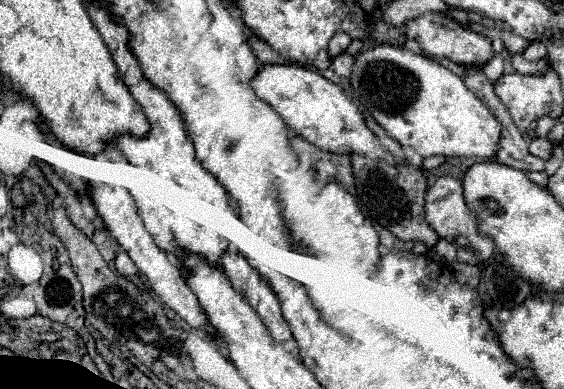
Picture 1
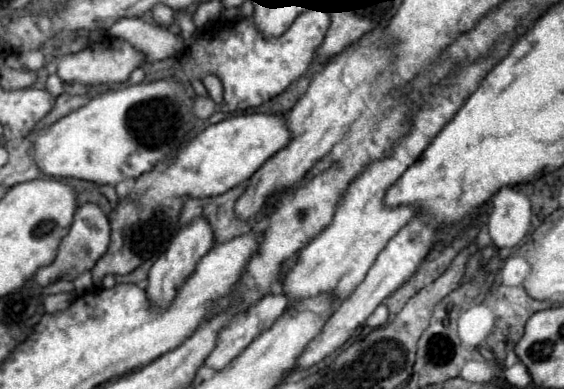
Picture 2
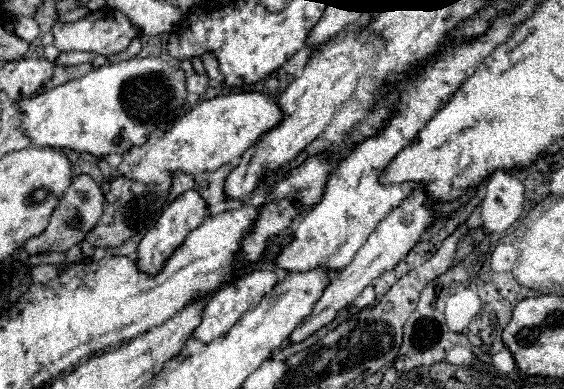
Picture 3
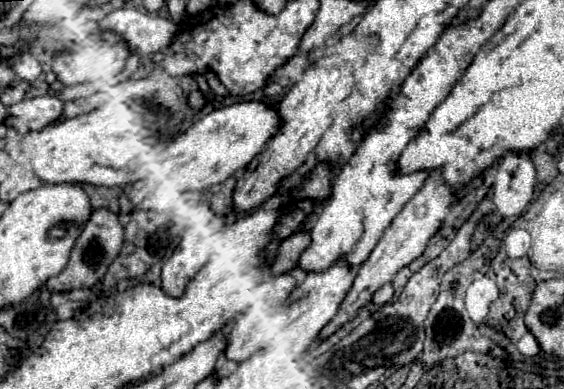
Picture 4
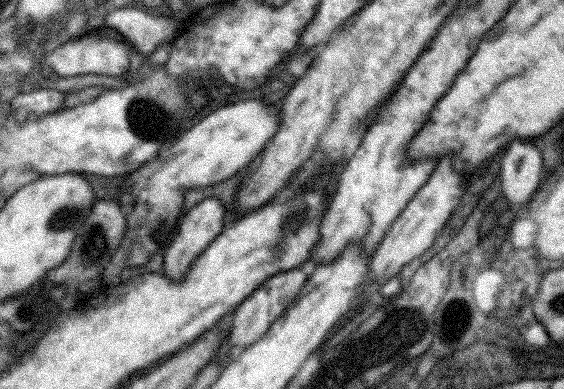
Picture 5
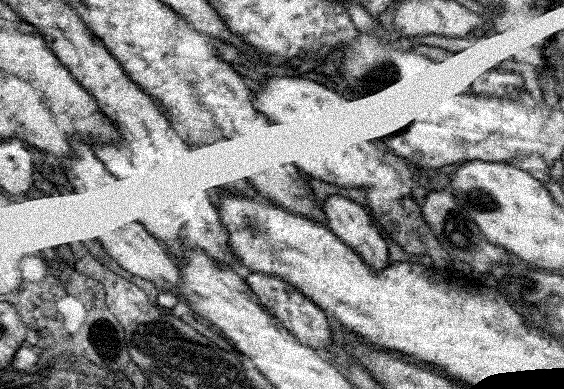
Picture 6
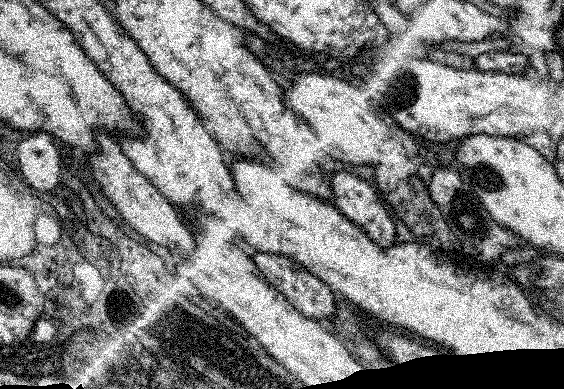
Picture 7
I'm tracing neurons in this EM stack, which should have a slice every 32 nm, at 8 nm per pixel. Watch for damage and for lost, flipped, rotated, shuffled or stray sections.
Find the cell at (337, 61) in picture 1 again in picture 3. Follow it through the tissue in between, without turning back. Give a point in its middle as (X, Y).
(197, 84)

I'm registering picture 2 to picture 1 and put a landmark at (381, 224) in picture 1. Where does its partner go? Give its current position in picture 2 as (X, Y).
(148, 258)

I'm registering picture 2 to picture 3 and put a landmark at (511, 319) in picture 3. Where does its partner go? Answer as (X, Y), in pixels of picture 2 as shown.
(523, 333)

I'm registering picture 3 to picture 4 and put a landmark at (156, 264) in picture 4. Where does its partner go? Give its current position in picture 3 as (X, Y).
(134, 237)

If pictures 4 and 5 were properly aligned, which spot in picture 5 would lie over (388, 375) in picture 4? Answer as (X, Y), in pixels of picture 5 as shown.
(399, 368)

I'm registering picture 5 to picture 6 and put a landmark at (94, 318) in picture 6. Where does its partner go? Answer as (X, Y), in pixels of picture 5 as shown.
(462, 299)

